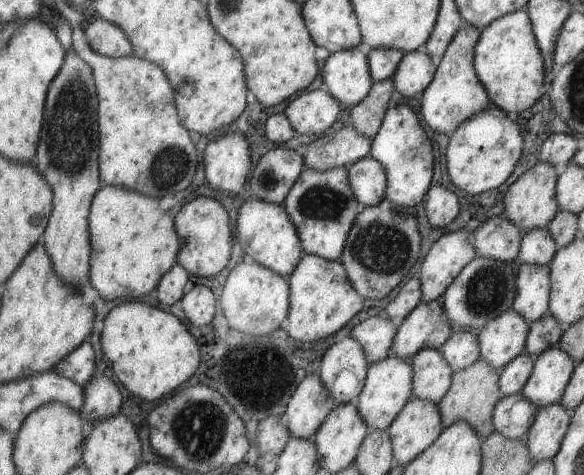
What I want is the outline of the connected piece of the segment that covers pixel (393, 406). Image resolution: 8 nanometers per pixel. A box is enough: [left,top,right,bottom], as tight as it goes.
[355,356,413,430]

